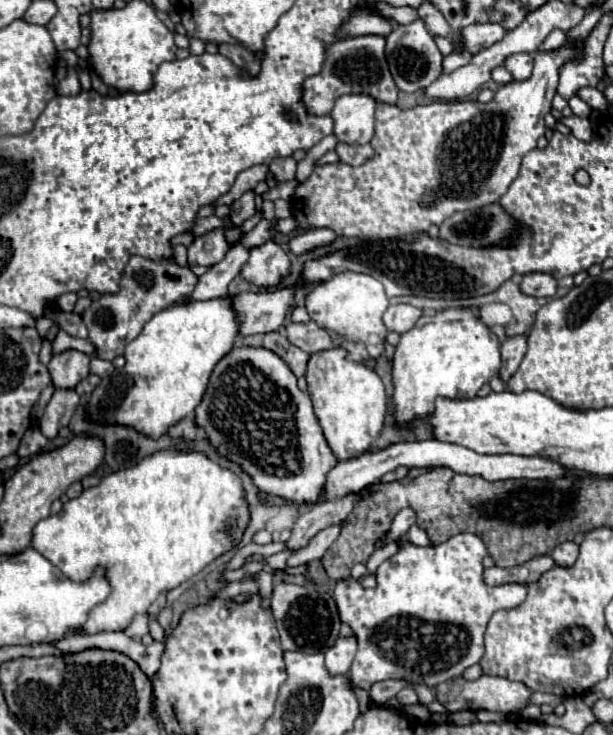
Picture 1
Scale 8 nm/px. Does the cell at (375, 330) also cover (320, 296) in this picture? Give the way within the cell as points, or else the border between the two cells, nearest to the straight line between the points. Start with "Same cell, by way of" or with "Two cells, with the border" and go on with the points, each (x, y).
Same cell, by way of (332, 305)

